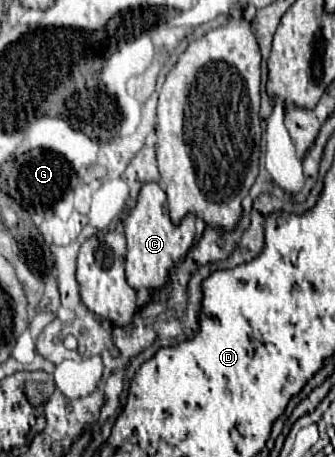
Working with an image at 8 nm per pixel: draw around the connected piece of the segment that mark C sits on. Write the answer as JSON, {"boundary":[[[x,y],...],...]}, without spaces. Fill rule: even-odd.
{"boundary":[[[157,182],[141,184],[135,206],[125,218],[125,236],[127,236],[127,282],[139,288],[159,290],[169,274],[173,272],[175,262],[179,262],[193,246],[195,238],[195,216],[187,214],[179,224],[173,224],[167,210],[167,198]]]}

